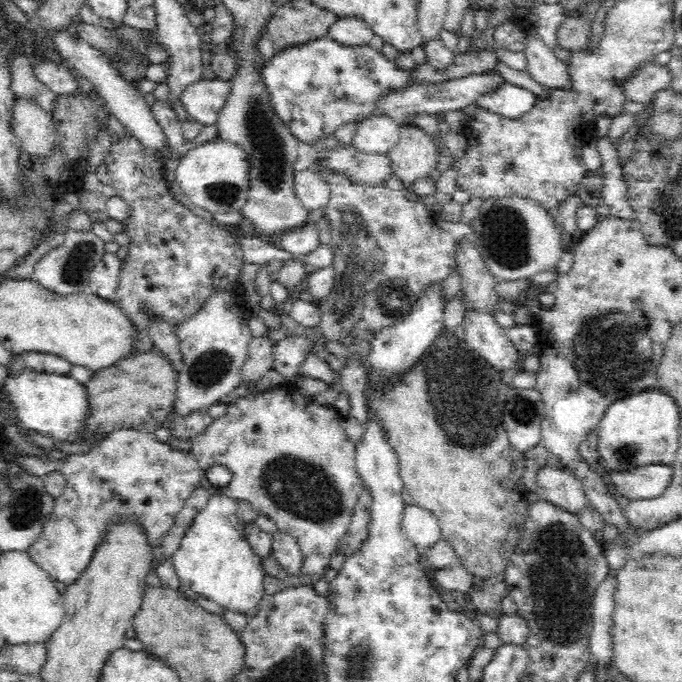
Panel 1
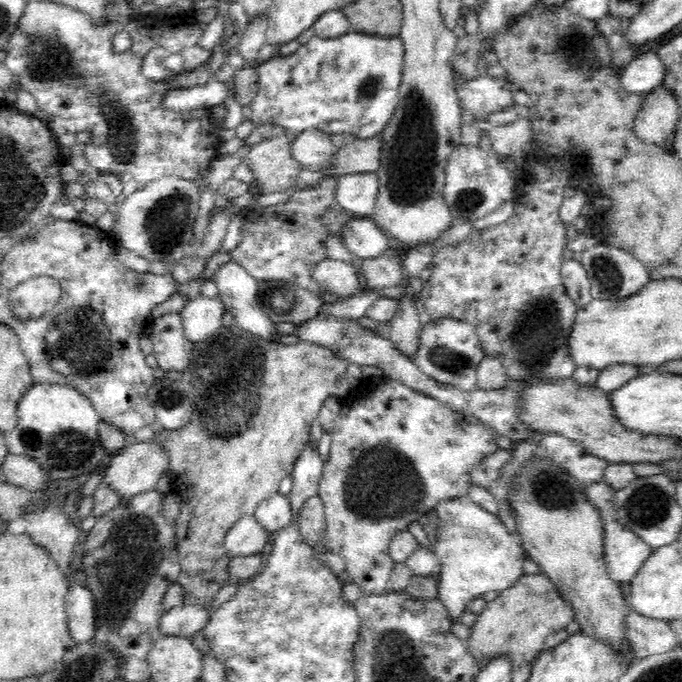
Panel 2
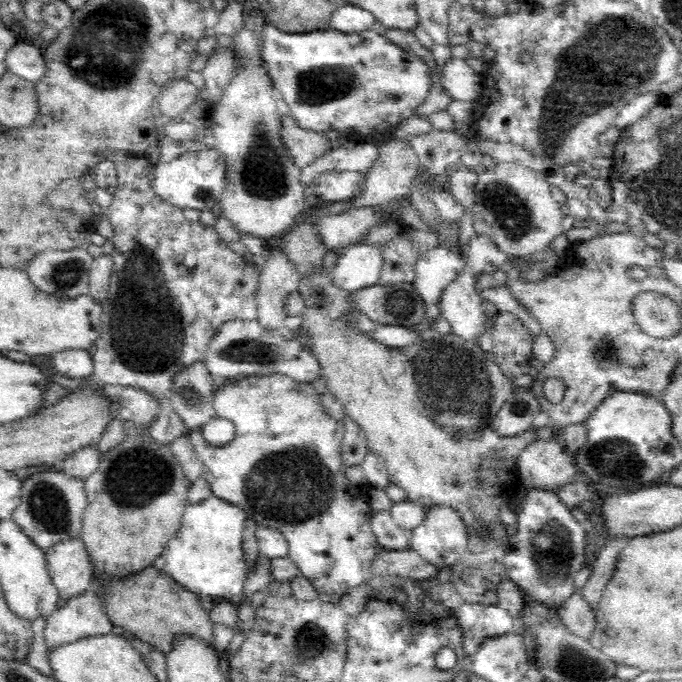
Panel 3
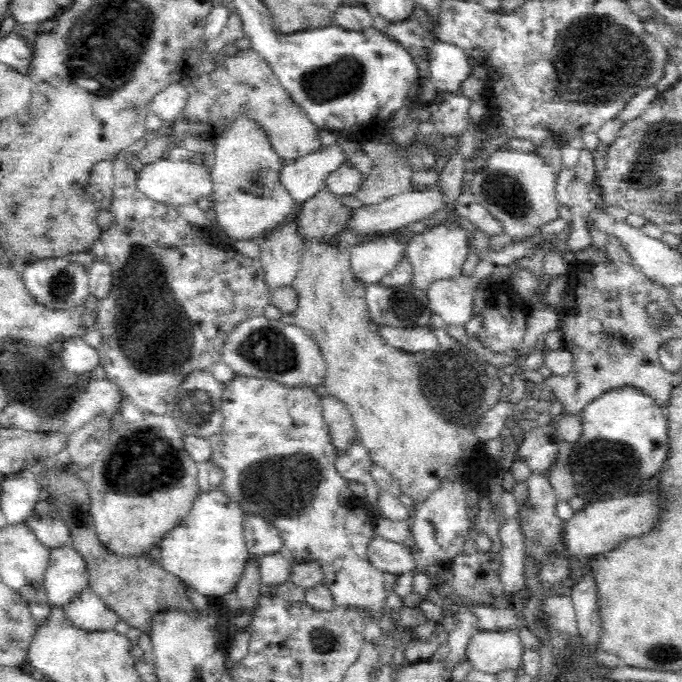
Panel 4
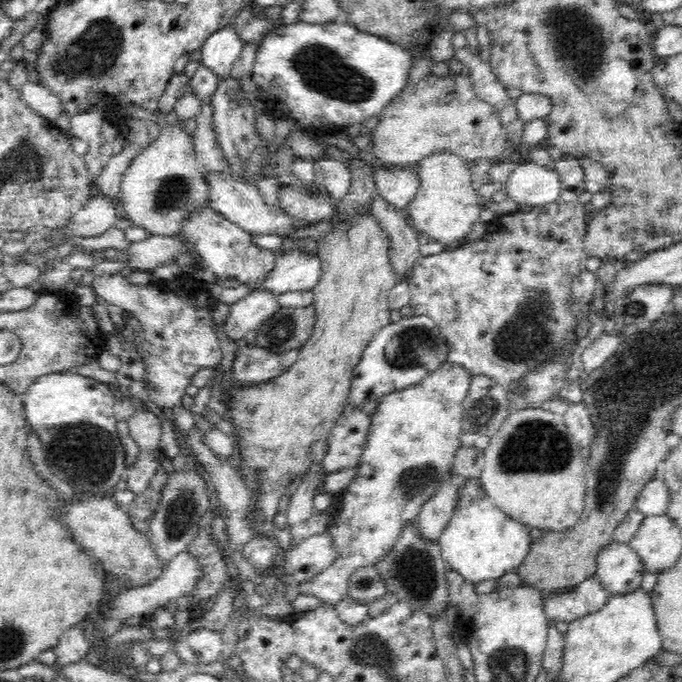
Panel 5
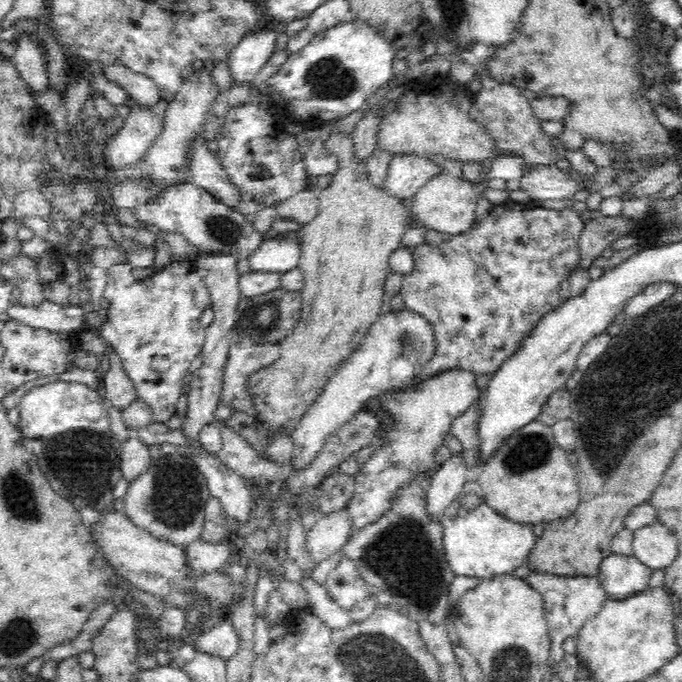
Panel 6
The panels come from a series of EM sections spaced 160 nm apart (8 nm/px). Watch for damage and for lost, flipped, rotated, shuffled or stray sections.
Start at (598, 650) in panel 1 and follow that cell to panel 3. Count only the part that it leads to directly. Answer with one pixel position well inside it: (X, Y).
(574, 613)

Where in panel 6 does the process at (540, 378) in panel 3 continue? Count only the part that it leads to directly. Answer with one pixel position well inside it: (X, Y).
(31, 354)

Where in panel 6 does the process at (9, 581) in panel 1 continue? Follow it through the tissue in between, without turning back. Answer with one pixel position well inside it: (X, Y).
(655, 546)

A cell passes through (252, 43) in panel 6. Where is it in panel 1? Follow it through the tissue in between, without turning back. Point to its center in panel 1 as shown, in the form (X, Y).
(507, 100)

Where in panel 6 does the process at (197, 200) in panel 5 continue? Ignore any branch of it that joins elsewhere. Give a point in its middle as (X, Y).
(167, 164)

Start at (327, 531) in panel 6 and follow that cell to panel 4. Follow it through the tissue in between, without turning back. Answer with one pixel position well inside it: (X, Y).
(391, 558)

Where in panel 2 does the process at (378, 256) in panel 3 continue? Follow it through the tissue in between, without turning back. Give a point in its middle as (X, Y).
(334, 277)

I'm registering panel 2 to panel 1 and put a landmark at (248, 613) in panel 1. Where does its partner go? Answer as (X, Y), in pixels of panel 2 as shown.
(446, 612)

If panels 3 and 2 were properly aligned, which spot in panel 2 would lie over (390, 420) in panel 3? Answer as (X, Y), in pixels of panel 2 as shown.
(293, 412)

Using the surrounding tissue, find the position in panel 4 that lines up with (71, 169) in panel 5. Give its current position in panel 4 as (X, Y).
(605, 161)

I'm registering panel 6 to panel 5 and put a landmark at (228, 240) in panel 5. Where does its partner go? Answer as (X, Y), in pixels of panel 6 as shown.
(222, 230)

